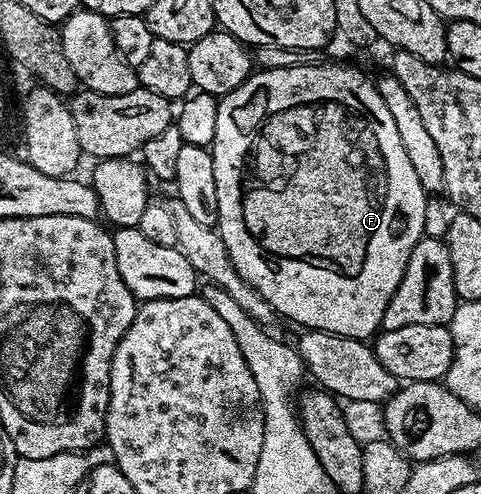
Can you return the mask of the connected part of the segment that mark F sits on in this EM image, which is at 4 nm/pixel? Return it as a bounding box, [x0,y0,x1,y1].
[211,62,427,341]

